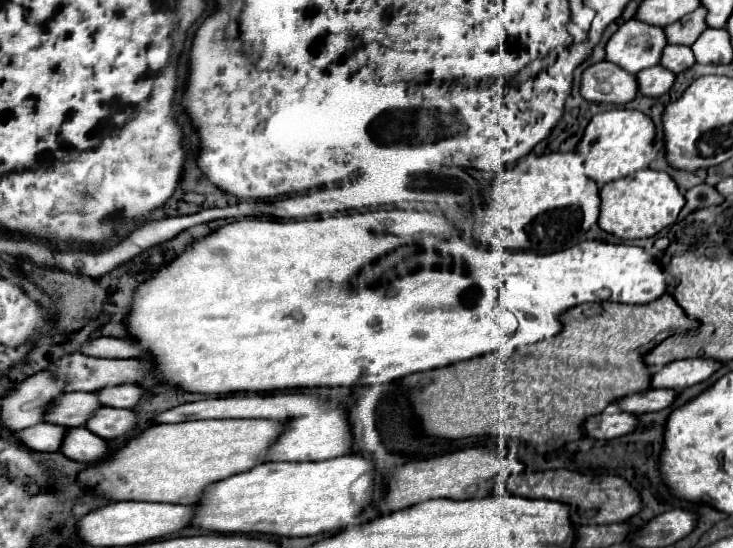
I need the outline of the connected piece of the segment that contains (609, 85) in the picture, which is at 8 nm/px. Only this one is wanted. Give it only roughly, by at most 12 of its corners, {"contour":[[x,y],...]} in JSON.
{"contour":[[610,62],[588,66],[580,94],[588,102],[626,104],[636,78]]}

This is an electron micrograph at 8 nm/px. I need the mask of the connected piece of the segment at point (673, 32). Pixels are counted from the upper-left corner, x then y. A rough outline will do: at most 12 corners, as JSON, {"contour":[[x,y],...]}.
{"contour":[[706,10],[666,26],[668,44],[690,46],[702,30]]}

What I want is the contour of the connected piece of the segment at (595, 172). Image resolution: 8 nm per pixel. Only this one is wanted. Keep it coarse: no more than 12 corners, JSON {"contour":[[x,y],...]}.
{"contour":[[638,110],[596,114],[576,154],[598,186],[654,158]]}

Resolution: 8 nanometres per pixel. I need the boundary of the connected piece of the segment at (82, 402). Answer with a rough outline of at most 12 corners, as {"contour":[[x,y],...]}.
{"contour":[[66,392],[46,422],[84,426],[100,402],[92,392]]}

